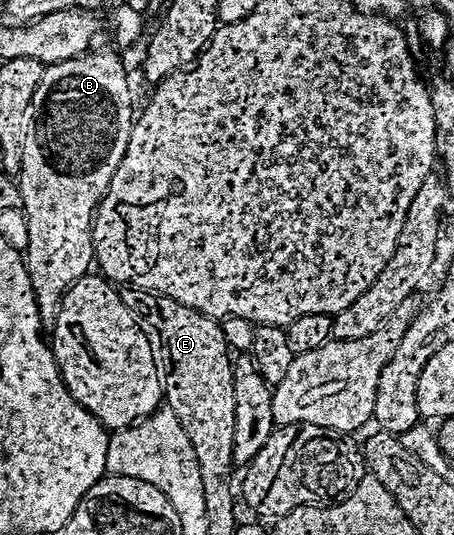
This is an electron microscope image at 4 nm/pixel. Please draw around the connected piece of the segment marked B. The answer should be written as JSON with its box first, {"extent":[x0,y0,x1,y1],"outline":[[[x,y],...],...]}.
{"extent":[19,49,135,325],"outline":[[[90,49],[84,55],[77,55],[67,61],[50,63],[46,66],[43,77],[39,81],[39,89],[35,89],[33,98],[33,114],[29,121],[29,132],[25,138],[25,152],[19,172],[19,186],[21,188],[21,207],[27,217],[27,249],[23,253],[25,268],[31,277],[31,289],[35,293],[37,308],[41,314],[41,322],[45,325],[52,325],[57,320],[57,314],[61,308],[63,297],[67,289],[79,277],[90,274],[94,266],[93,258],[93,215],[97,212],[97,207],[101,199],[107,193],[111,185],[111,177],[115,177],[115,169],[119,169],[119,161],[123,161],[123,153],[127,149],[129,134],[133,128],[135,118],[135,107],[133,111],[133,95],[129,92],[129,75],[125,72],[125,67],[121,64],[121,59],[113,51],[97,51]]]}

